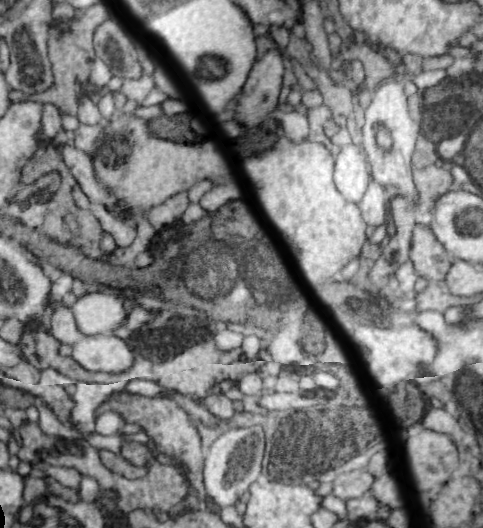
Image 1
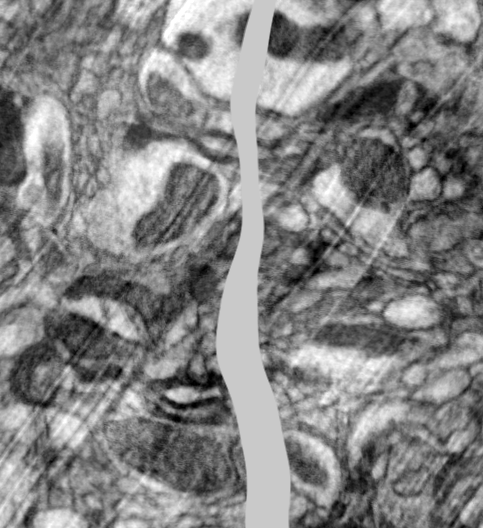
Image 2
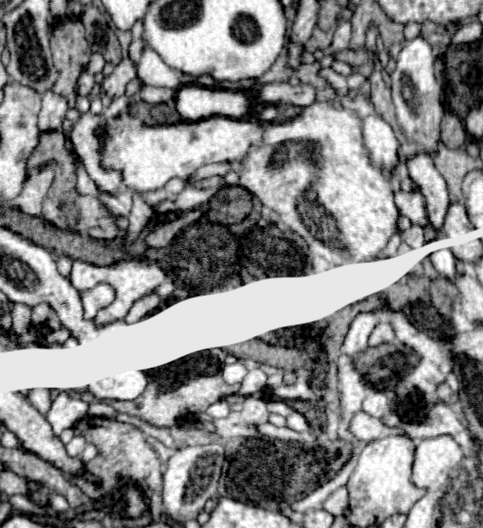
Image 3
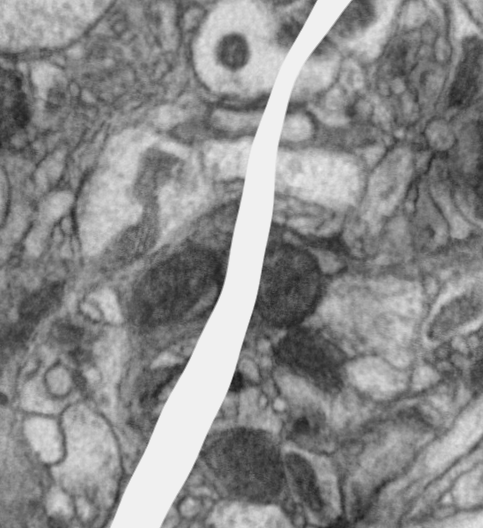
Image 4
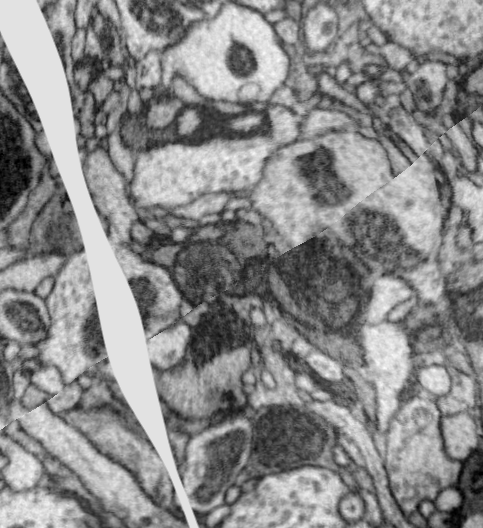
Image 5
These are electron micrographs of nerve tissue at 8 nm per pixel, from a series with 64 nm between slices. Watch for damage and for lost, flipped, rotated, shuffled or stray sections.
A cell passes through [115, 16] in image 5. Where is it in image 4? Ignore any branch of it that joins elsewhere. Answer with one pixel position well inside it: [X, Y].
[413, 14]

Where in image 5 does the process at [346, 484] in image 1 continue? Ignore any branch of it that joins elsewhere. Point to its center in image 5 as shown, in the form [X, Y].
[362, 478]

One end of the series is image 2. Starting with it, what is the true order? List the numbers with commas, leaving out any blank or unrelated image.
2, 1, 3, 4, 5

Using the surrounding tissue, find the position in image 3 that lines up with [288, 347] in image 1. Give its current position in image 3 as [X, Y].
[292, 377]

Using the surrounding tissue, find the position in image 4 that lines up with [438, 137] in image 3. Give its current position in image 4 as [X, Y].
[30, 143]

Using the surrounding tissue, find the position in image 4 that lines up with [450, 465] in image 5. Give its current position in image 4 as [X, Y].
[60, 469]

